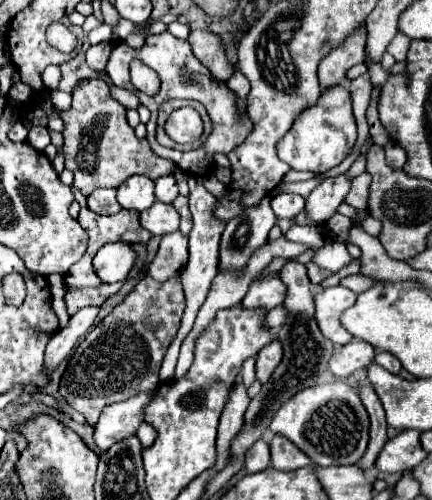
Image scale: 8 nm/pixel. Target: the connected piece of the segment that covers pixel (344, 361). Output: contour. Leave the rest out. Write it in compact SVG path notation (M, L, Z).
M351 340L349 344L339 346L335 350L335 356L331 358L329 368L337 378L347 378L357 370L367 368L373 362L373 356L375 356L373 346L369 346L363 340Z

